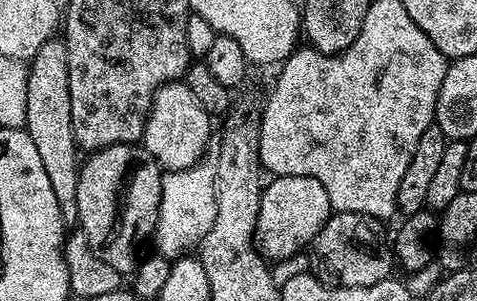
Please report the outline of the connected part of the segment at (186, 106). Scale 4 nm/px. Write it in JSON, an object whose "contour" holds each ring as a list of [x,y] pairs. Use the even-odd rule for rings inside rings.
{"contour":[[[169,81],[156,91],[146,126],[142,132],[141,144],[155,157],[163,170],[187,169],[198,164],[207,156],[206,144],[210,141],[212,115],[200,107],[192,91],[182,81]]]}

